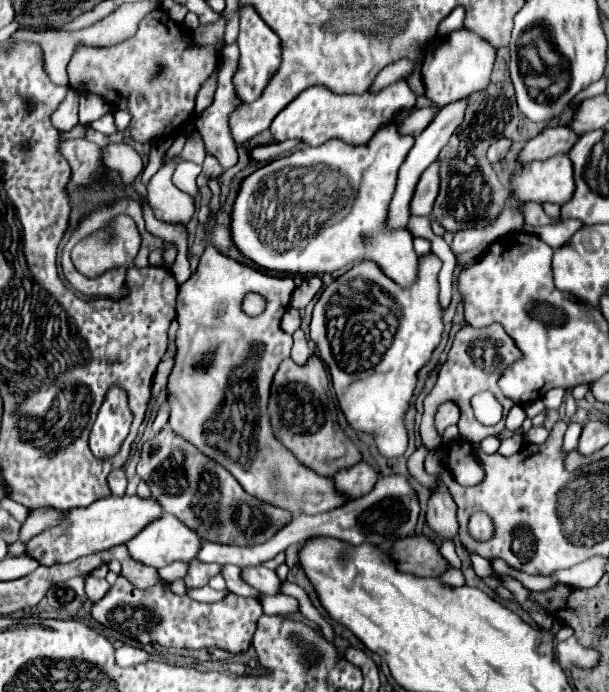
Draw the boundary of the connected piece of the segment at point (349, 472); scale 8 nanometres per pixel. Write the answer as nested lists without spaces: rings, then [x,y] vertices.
[[[359,462],[351,468],[345,468],[343,472],[337,472],[333,480],[335,480],[335,486],[339,488],[339,492],[343,492],[351,498],[359,498],[359,496],[371,492],[371,488],[379,480],[379,474],[367,462]]]

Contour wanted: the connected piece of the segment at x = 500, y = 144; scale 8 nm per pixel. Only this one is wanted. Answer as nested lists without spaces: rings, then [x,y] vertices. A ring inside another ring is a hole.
[[[507,138],[495,140],[495,142],[489,146],[489,150],[487,150],[487,158],[489,158],[489,162],[499,162],[499,160],[507,154],[509,146],[511,146],[511,140],[507,140]]]

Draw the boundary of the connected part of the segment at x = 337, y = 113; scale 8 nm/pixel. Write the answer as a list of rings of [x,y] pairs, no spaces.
[[[399,80],[379,94],[335,94],[327,92],[327,88],[307,88],[303,94],[297,96],[285,110],[277,114],[271,124],[271,134],[277,142],[289,138],[301,138],[309,146],[321,146],[327,140],[339,138],[351,146],[367,144],[375,132],[391,122],[401,110],[411,110],[417,104],[417,96],[407,86],[405,80]]]

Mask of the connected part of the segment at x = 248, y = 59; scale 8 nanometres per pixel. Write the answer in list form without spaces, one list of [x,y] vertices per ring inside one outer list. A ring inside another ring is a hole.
[[[244,6],[239,14],[239,70],[233,78],[237,94],[243,102],[253,102],[263,94],[263,88],[267,88],[271,76],[279,70],[281,66],[281,40],[279,36],[263,22],[259,20],[257,12],[251,6]]]

